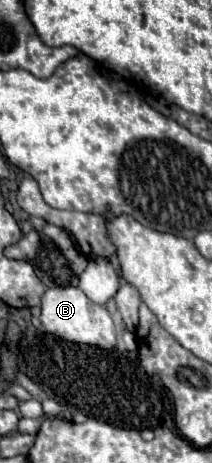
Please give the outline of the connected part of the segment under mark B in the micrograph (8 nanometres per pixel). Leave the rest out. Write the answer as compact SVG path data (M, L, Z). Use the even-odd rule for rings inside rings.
M74 286L48 288L42 296L40 322L48 334L52 334L60 340L66 340L72 344L96 346L102 350L116 348L116 328L114 328L112 316L108 314L108 310L104 306L90 302L90 298L86 298L86 294L82 294L80 288L74 288Z

